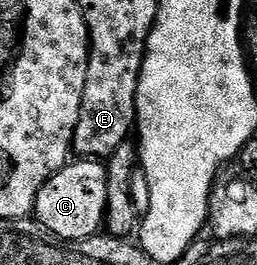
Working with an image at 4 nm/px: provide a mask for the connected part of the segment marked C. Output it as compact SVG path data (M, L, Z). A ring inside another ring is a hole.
M74 160L65 166L56 176L40 188L34 201L33 217L47 235L63 242L83 242L85 238L95 237L103 229L106 221L106 201L108 200L108 175L106 167L98 160Z

